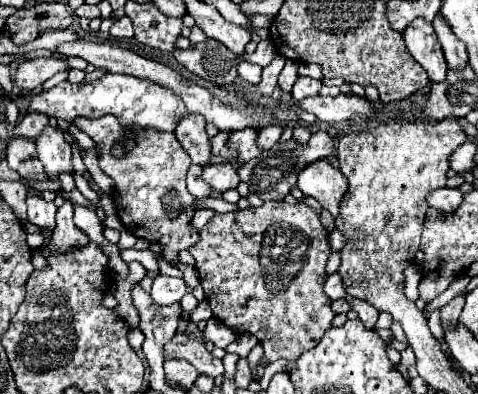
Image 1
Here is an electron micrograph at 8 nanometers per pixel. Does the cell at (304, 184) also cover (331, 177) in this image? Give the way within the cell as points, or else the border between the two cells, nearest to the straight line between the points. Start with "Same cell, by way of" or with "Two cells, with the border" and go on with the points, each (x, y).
Same cell, by way of (318, 180)

